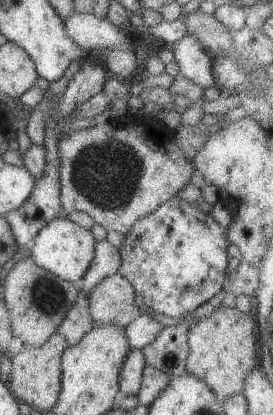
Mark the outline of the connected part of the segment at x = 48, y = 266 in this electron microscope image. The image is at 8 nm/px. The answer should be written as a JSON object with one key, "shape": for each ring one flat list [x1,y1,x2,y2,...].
{"shape":[[64,215,48,221,36,234,30,251,34,262,44,270,50,271,57,277,71,282,77,291,83,290,83,275,87,271,94,256,96,240,88,229,71,222]]}

